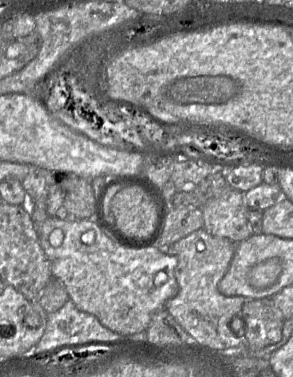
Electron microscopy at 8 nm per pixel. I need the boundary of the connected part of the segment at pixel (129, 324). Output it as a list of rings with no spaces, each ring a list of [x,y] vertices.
[[[49,216],[38,228],[38,238],[50,261],[52,277],[63,282],[77,309],[94,315],[104,327],[120,335],[146,331],[153,315],[179,291],[174,274],[178,264],[176,256],[159,247],[131,248],[109,233],[96,218],[67,220]]]

